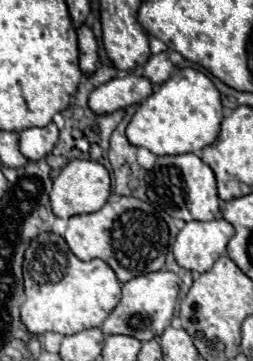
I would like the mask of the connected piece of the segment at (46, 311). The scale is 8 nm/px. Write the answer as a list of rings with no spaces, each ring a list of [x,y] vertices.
[[[40,233],[40,237],[32,239],[24,255],[24,289],[26,301],[22,303],[22,321],[30,333],[40,335],[54,331],[74,335],[104,323],[120,301],[122,283],[102,259],[82,261],[68,249],[68,243],[60,235]]]

